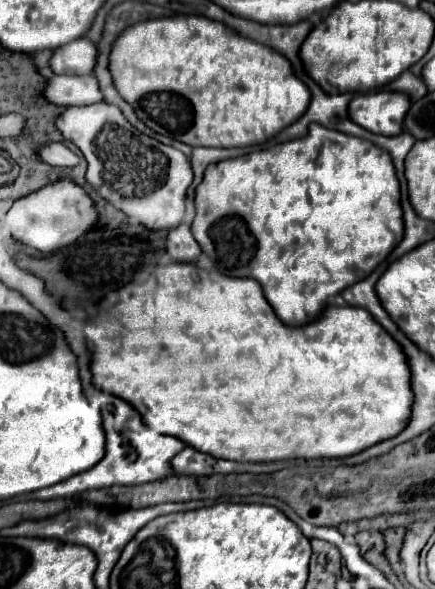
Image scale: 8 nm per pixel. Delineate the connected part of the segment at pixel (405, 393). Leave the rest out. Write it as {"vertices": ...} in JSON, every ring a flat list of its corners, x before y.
{"vertices":[[169,262,165,266,155,266,149,280,143,284,129,282,119,290,107,292,99,304,97,312,87,320,87,342,93,352,91,362,91,382,97,390,113,394,125,400,133,410,137,410,145,426,157,430,159,434,175,436,183,444,193,446,199,452,209,452,215,458,225,460,247,460,247,462,273,462,285,458,319,458,319,456,351,456,375,442,399,434,409,420,413,392,411,374,407,358,401,346,371,318,371,314,359,306,327,306,323,314,305,326,285,326,271,304,265,300,259,282,251,278,231,278,219,270,205,270,189,262]]}

